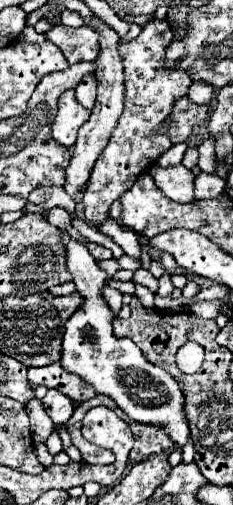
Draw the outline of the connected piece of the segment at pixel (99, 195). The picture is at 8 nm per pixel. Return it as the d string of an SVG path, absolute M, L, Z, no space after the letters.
M151 20L135 40L119 44L119 54L125 66L125 110L115 126L107 148L97 158L89 182L83 190L83 212L87 224L91 226L97 226L107 220L109 206L113 204L113 200L127 192L135 184L139 174L151 168L157 158L173 146L171 138L167 136L167 130L161 126L169 126L169 116L175 100L187 94L193 80L187 72L165 66L163 58L169 44L171 28L163 20Z

